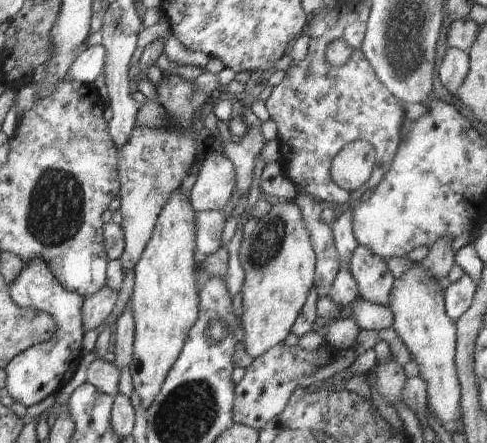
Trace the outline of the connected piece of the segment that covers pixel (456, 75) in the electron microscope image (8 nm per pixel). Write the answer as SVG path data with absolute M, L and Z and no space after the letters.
M455 47L447 48L443 61L439 64L437 76L451 95L455 96L457 89L463 84L469 67L470 58L467 52Z

